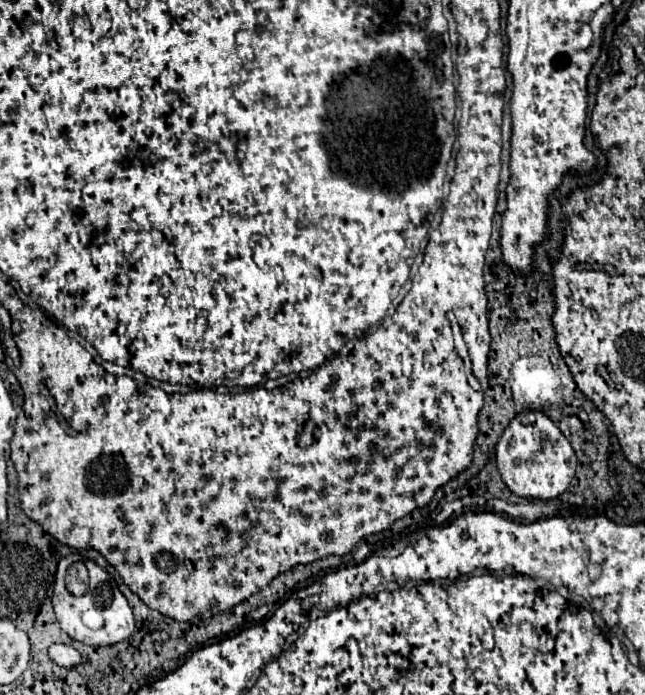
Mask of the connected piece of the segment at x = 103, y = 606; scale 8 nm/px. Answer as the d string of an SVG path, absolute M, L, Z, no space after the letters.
M74 555L62 559L62 563L58 563L58 573L56 573L56 581L54 581L52 605L54 605L54 613L56 613L60 627L64 631L68 631L74 641L80 641L80 643L86 643L92 647L106 647L106 645L114 645L114 643L128 639L134 631L132 609L130 609L126 597L116 587L116 581L102 567L98 567L92 561L84 561L84 565L88 567L88 573L90 573L90 591L84 593L82 597L74 597L66 591L64 573L66 573L68 565L74 561L76 561Z

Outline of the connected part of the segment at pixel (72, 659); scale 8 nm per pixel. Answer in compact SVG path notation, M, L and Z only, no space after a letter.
M62 643L50 645L48 657L60 667L72 667L72 665L78 665L82 661L82 655L74 647L68 647L68 645L62 645Z

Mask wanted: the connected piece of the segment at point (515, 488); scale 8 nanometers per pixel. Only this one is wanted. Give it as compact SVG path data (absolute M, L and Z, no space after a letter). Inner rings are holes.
M536 411L534 417L536 417L534 423L524 423L522 417L516 415L514 421L508 423L506 431L496 443L498 471L514 495L534 499L554 499L566 491L566 487L574 479L574 469L578 463L570 441L562 435L558 425L542 411ZM546 443L554 443L554 451L550 451L550 445L546 449Z

